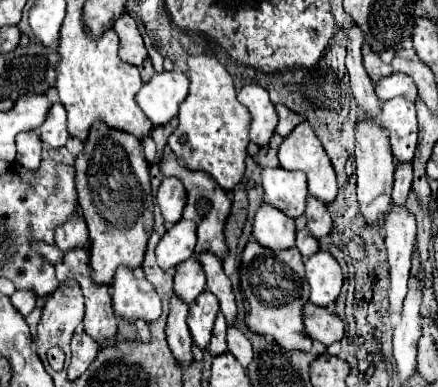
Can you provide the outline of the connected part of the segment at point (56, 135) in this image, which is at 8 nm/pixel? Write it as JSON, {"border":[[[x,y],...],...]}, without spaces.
{"border":[[[60,102],[52,104],[44,124],[40,126],[40,138],[50,148],[62,148],[66,144],[68,130],[66,130],[66,110]]]}

